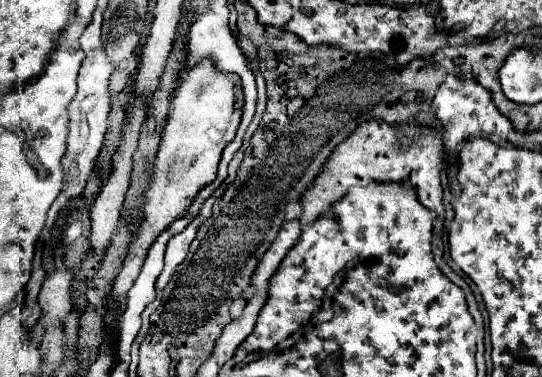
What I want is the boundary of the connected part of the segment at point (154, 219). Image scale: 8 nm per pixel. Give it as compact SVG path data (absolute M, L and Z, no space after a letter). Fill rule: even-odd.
M204 60L182 74L182 82L174 90L174 98L170 102L166 128L162 134L160 150L156 154L154 176L146 190L146 202L142 206L144 222L136 238L132 240L124 266L114 282L112 298L118 304L118 314L126 310L126 292L138 278L150 244L170 222L174 222L178 216L186 212L198 190L216 178L220 154L226 148L226 144L230 144L236 136L240 116L242 88L240 78L236 74L218 72L210 60Z

